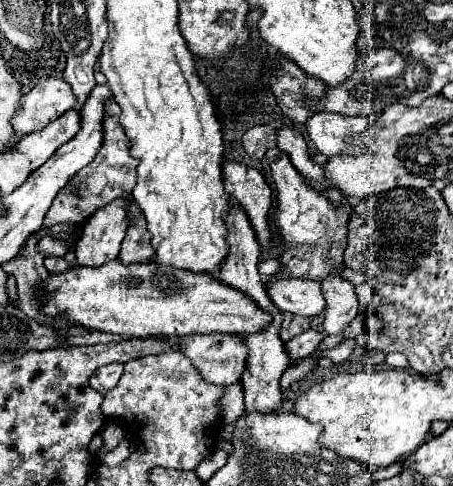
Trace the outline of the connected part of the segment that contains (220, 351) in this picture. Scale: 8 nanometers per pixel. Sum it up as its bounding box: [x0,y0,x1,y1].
[163,335,247,387]

